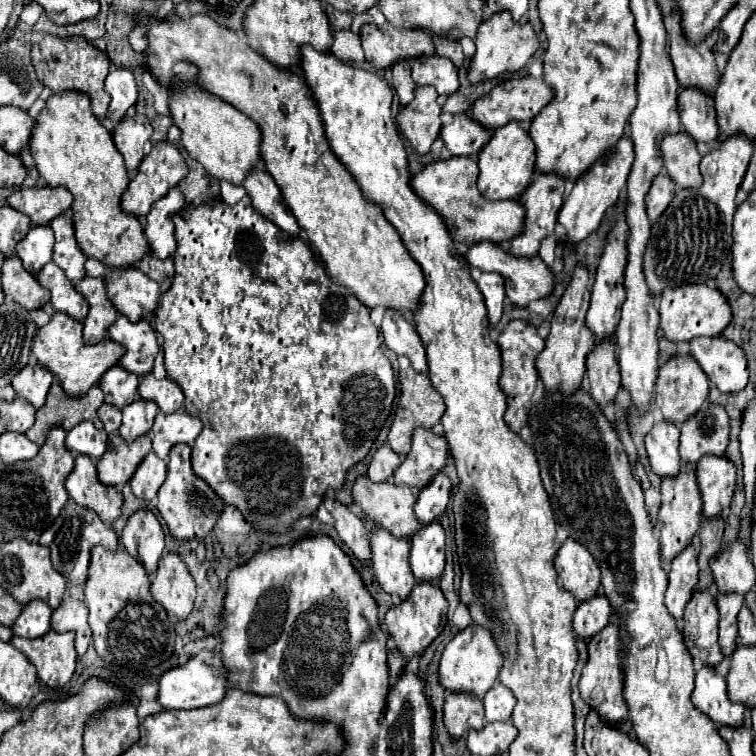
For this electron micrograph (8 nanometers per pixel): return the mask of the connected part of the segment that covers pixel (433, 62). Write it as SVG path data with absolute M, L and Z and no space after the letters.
M417 57L411 61L411 71L417 85L431 85L439 95L451 95L459 89L457 69L447 57Z

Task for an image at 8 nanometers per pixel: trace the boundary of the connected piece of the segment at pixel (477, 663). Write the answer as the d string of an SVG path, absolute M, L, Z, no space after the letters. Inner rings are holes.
M471 623L463 631L459 631L443 649L439 661L439 681L451 693L473 693L475 697L483 697L495 683L497 673L503 665L503 657L487 629Z

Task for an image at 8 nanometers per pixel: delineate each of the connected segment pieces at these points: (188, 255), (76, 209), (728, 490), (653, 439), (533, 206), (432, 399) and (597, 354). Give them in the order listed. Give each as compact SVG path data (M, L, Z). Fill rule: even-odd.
M217 197L213 205L189 205L185 211L175 213L173 223L177 239L177 251L173 257L175 277L171 287L161 295L155 311L155 329L163 337L167 377L179 383L183 389L185 411L203 421L201 437L197 437L191 453L193 471L205 479L225 503L235 505L247 521L259 525L261 529L283 533L291 529L293 521L299 517L313 515L327 489L339 489L345 481L347 469L367 457L375 437L379 435L379 429L391 413L395 399L393 367L381 349L377 327L369 319L369 309L361 301L329 301L337 291L333 289L335 285L327 277L323 265L315 259L311 247L301 237L291 237L277 229L277 225L273 225L269 219L261 217L261 213L253 209L249 197L243 197L235 205L227 205L221 197Z
M51 93L39 111L29 151L35 159L39 175L49 187L65 187L73 195L73 225L77 245L87 257L99 259L109 267L125 267L137 263L149 253L149 243L135 215L127 215L119 201L129 185L127 169L121 153L113 145L111 133L93 117L89 97L85 93Z
M701 457L695 475L703 497L703 515L707 519L721 515L735 491L735 465L727 457Z
M667 421L657 423L645 437L645 447L653 473L659 477L675 477L681 471L679 429Z
M553 173L535 177L533 185L529 185L527 191L517 199L525 207L525 225L523 225L523 231L511 239L509 253L513 253L515 257L535 257L537 255L539 243L545 237L549 237L555 229L557 213L559 213L561 201L563 201L563 191L565 191L565 181Z
M399 357L399 385L401 385L401 395L399 395L399 401L397 401L399 407L395 411L387 441L395 449L395 453L405 457L409 453L409 449L411 449L411 433L413 433L413 429L417 429L417 427L431 429L441 419L441 415L445 411L445 405L443 405L439 393L435 393L435 389L431 387L429 377L413 371L407 357Z
M601 341L595 351L587 355L587 377L591 381L591 397L603 411L613 403L621 381L611 341Z

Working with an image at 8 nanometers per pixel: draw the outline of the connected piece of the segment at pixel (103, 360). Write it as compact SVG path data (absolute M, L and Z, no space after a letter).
M55 313L45 327L37 329L31 345L33 359L59 379L63 391L69 397L83 397L107 369L117 365L117 361L125 353L125 349L117 345L117 341L109 339L103 339L97 345L85 345L81 339L81 331L83 331L81 321L75 321L65 313Z

